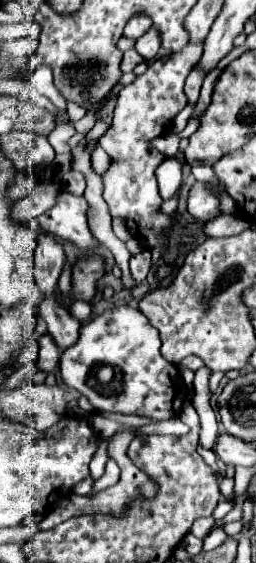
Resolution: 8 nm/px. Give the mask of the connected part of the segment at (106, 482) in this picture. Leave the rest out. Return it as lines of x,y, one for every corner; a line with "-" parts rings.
109,459
109,461
107,461
103,477
95,481
95,487
93,487
93,491
91,491
89,495
97,493
97,491
101,491
101,489
105,489
105,487
109,487
109,485
115,485
115,483
119,481
119,467
117,467
115,463
117,463
115,459

